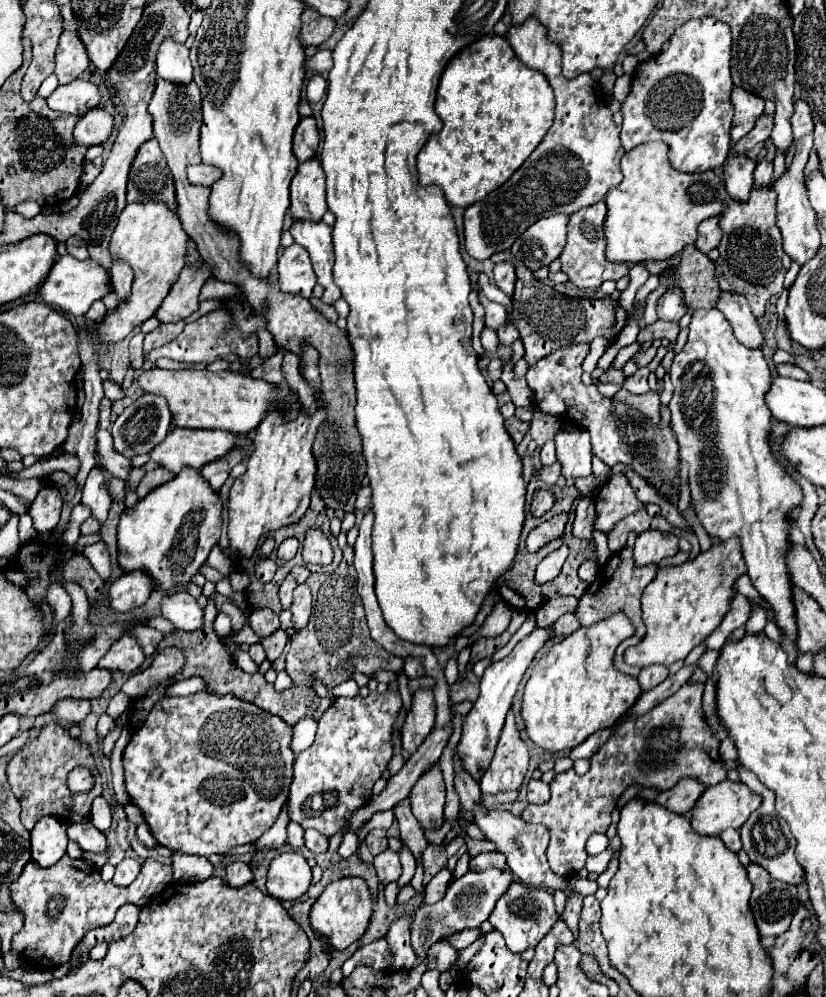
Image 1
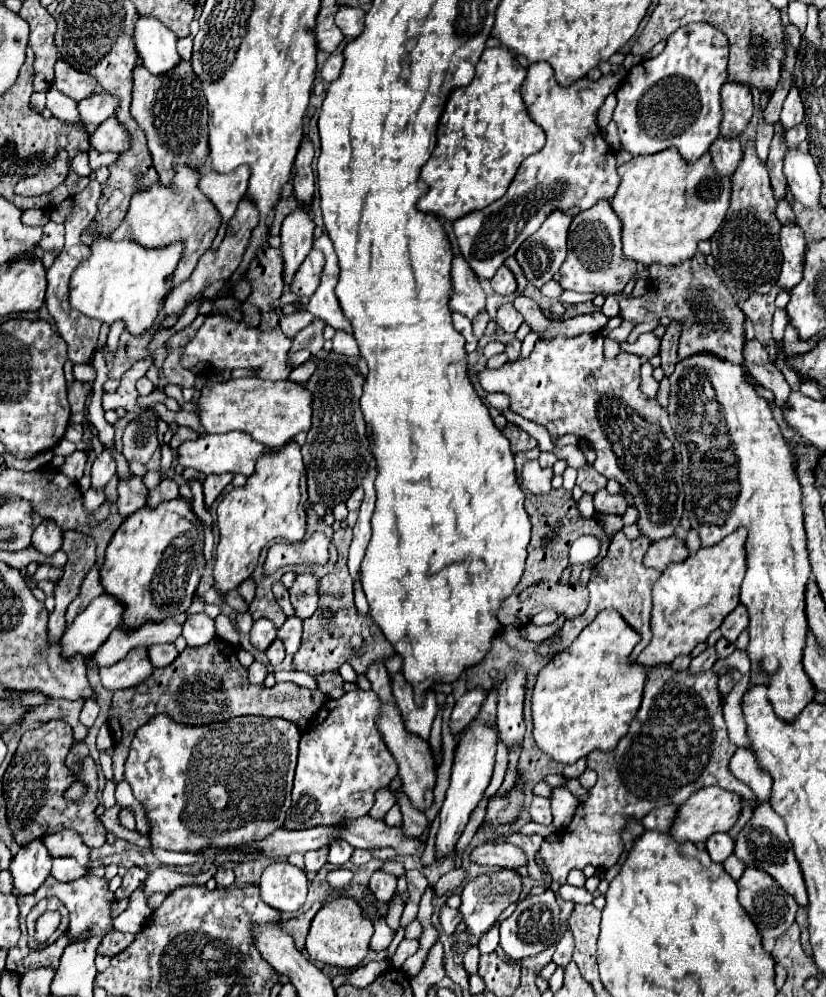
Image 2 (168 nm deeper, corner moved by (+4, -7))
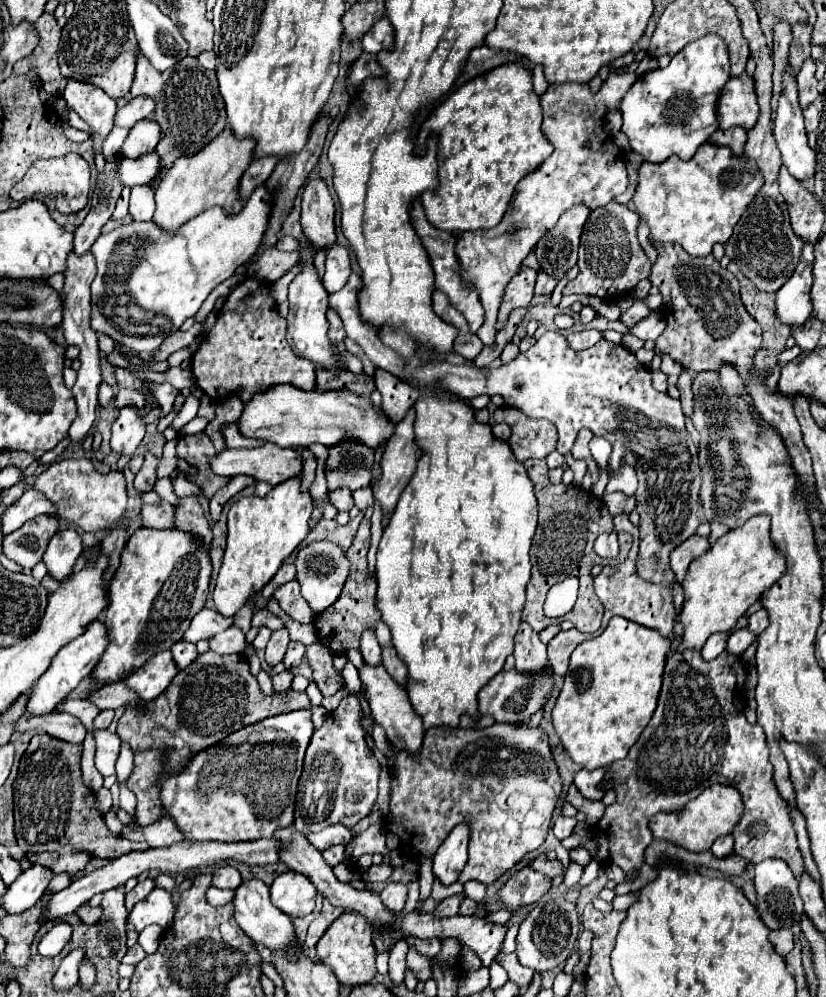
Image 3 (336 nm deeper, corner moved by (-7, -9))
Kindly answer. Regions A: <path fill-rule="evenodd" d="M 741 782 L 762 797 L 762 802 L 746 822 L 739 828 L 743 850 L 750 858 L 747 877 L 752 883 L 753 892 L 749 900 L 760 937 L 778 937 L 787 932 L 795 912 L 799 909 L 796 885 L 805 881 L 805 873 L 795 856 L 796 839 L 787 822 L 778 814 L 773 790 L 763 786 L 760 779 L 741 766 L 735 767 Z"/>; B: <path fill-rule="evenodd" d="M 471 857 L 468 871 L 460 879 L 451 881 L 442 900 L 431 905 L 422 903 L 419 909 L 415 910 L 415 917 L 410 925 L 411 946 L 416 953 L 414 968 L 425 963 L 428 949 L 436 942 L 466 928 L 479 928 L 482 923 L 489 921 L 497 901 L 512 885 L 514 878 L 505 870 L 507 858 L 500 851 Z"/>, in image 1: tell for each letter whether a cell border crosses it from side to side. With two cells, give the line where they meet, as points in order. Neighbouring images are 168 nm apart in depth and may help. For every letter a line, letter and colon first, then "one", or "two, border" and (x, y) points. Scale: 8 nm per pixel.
A: two, border (750, 863), (758, 863), (772, 877), (795, 885)
B: two, border (504, 870), (489, 866), (479, 871), (468, 871)

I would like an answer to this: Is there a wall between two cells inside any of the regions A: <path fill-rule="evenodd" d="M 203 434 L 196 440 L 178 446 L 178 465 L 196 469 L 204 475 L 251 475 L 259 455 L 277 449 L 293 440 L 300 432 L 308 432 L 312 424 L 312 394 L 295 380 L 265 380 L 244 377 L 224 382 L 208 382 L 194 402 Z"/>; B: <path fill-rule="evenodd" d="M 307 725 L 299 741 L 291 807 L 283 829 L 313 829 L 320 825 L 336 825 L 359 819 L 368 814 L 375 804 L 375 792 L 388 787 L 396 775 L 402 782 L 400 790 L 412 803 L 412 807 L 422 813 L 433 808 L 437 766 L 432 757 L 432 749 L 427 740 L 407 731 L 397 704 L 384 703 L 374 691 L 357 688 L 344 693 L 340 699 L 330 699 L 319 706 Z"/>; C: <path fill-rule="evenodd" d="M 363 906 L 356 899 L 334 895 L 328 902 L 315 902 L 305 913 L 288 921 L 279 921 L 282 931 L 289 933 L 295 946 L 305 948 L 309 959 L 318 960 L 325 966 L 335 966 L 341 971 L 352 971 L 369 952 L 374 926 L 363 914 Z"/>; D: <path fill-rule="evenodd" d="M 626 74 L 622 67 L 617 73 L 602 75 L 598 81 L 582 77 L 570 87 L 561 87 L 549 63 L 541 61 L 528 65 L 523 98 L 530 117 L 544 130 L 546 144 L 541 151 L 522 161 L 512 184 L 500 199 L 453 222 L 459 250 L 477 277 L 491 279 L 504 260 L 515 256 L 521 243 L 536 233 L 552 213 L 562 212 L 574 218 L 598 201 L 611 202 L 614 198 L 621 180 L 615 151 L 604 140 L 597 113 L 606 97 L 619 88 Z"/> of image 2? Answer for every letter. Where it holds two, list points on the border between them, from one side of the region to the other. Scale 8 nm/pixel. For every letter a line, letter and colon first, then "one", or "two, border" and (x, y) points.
A: two, border (202, 434), (228, 432), (235, 429), (240, 430), (269, 449)
B: two, border (383, 702), (376, 725), (383, 742), (397, 765), (397, 774)
C: two, border (323, 902), (311, 919), (304, 939), (305, 947)
D: one

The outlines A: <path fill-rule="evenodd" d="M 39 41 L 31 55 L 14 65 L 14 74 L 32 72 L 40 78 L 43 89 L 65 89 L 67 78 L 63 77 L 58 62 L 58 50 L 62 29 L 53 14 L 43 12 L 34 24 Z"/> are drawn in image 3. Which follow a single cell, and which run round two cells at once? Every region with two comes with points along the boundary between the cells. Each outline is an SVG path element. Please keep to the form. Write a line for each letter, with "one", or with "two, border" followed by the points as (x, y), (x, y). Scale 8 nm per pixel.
A: one

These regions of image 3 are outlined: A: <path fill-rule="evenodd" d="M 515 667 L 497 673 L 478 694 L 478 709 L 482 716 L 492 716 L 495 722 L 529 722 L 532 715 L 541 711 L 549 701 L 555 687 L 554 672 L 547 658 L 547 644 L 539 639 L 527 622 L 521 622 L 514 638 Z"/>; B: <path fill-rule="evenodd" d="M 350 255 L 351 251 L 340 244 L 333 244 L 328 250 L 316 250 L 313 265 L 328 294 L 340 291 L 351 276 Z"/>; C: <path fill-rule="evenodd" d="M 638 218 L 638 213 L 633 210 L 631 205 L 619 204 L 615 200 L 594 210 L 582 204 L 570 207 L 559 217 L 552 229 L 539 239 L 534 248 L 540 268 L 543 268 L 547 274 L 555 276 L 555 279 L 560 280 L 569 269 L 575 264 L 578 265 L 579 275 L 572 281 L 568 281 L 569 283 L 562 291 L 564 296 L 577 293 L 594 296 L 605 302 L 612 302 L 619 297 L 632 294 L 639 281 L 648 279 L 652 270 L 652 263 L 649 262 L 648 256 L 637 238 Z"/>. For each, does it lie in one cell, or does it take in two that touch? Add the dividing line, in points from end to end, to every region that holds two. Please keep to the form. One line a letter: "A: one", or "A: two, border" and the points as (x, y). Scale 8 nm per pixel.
A: two, border (547, 661), (538, 671), (523, 671), (515, 667)
B: two, border (327, 250), (324, 259), (322, 281)
C: two, border (591, 210), (579, 238), (576, 263)

